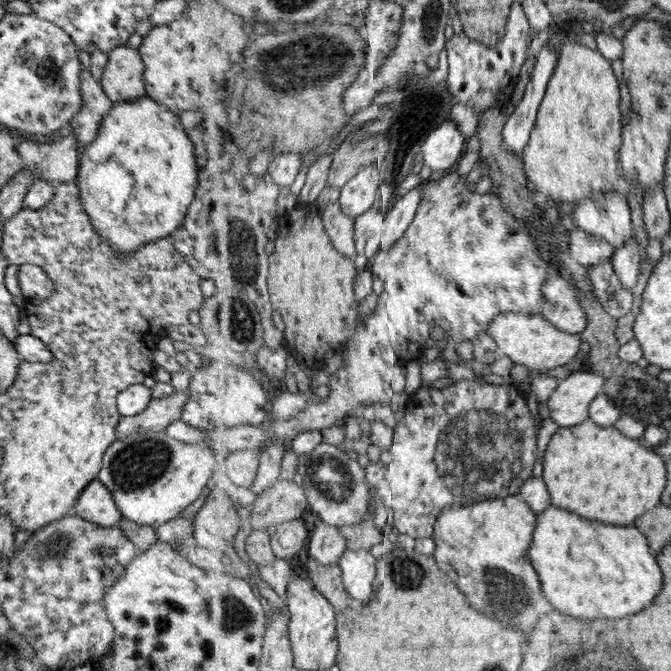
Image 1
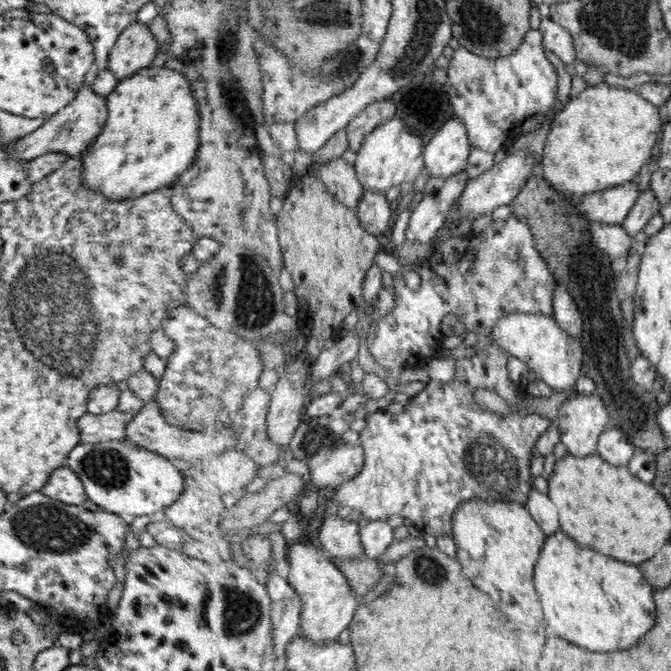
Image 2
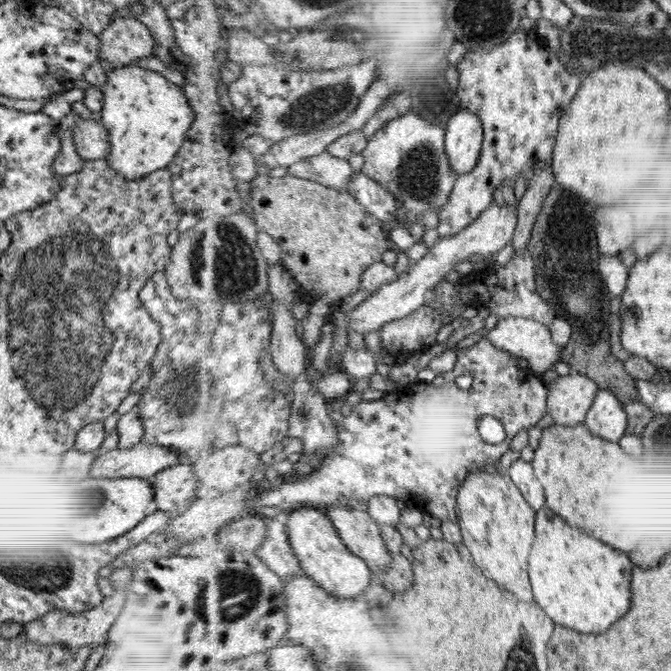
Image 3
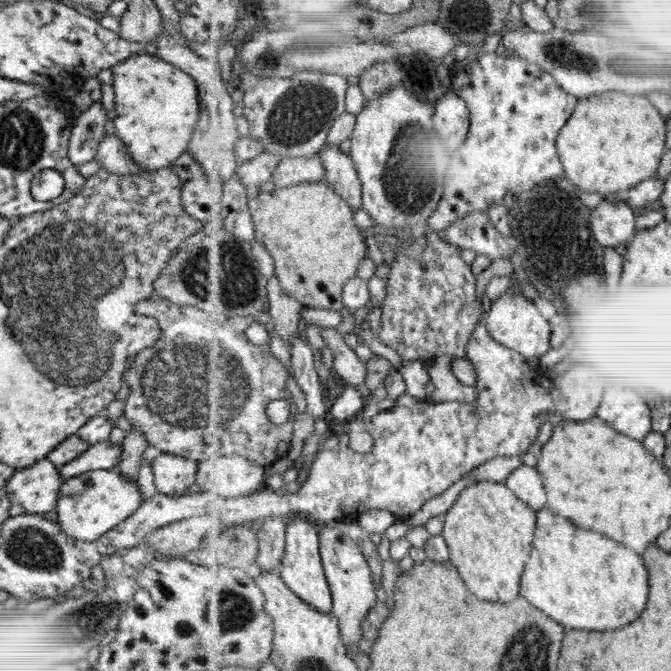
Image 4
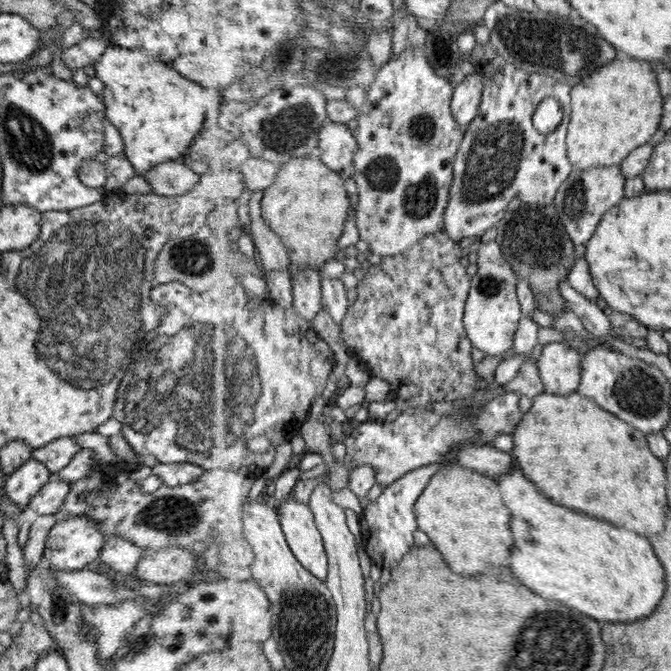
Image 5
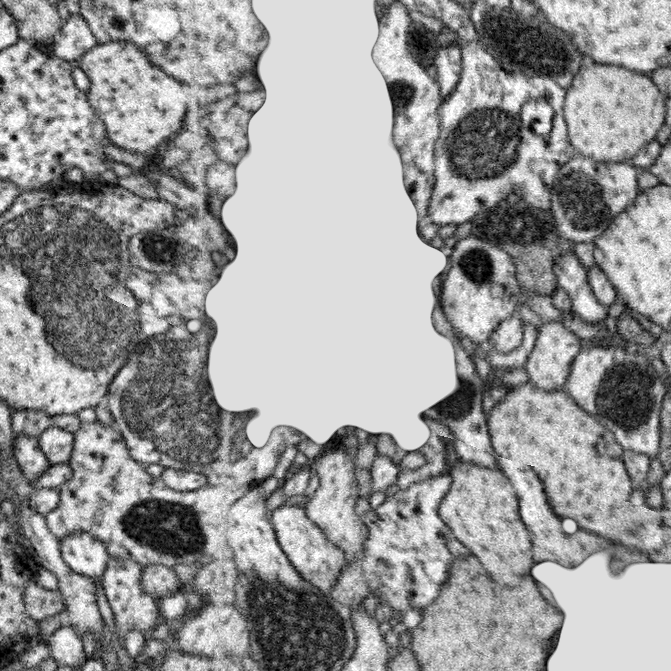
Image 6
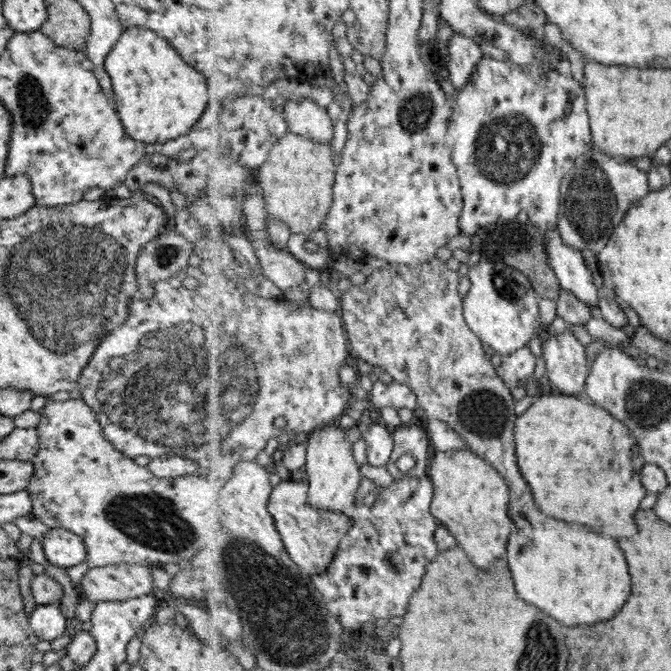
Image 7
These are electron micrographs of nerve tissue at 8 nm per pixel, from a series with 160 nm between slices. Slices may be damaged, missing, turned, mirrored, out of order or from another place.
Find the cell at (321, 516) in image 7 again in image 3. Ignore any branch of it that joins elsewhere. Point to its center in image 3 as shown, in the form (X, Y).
(343, 572)

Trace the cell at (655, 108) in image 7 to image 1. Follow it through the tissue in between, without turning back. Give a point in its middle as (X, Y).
(575, 136)

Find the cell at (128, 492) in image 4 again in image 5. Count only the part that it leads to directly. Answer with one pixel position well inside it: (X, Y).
(72, 544)

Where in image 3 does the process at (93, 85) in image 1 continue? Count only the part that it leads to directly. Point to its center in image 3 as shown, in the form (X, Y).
(90, 140)

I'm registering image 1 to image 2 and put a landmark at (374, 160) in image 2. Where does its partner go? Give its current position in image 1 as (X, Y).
(362, 180)

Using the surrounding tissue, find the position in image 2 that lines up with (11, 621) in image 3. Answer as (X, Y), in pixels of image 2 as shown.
(21, 583)

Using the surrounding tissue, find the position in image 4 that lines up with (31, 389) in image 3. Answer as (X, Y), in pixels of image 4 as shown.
(43, 367)

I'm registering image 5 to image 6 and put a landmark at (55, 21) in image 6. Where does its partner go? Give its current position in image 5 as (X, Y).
(67, 22)

